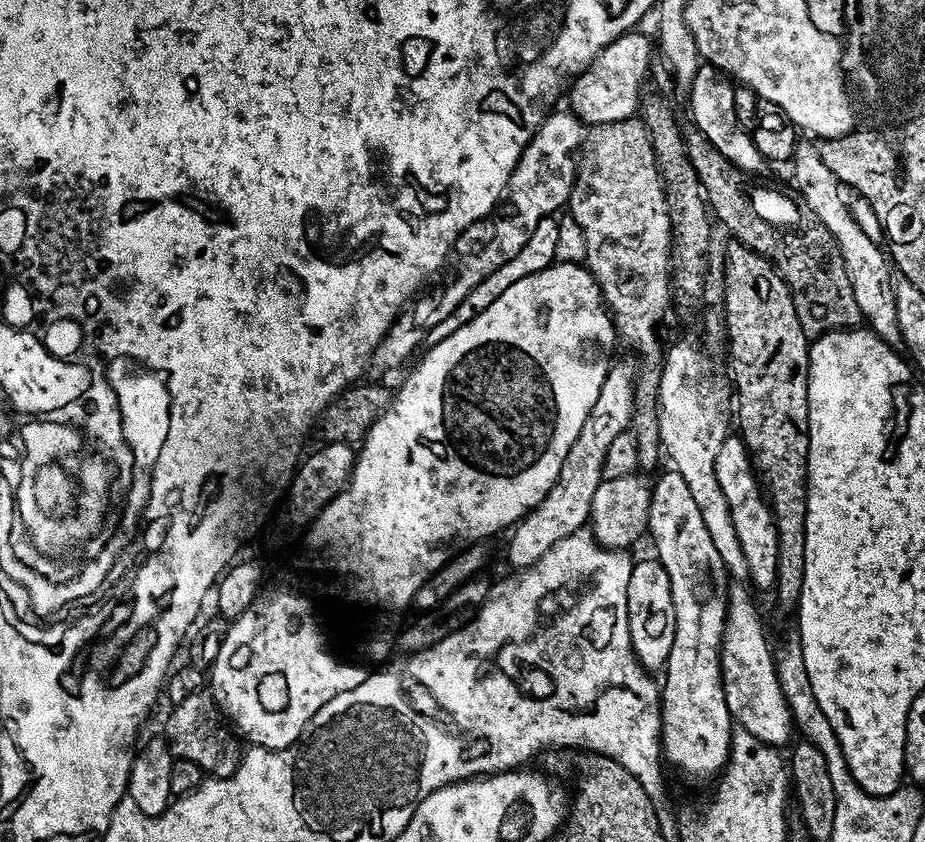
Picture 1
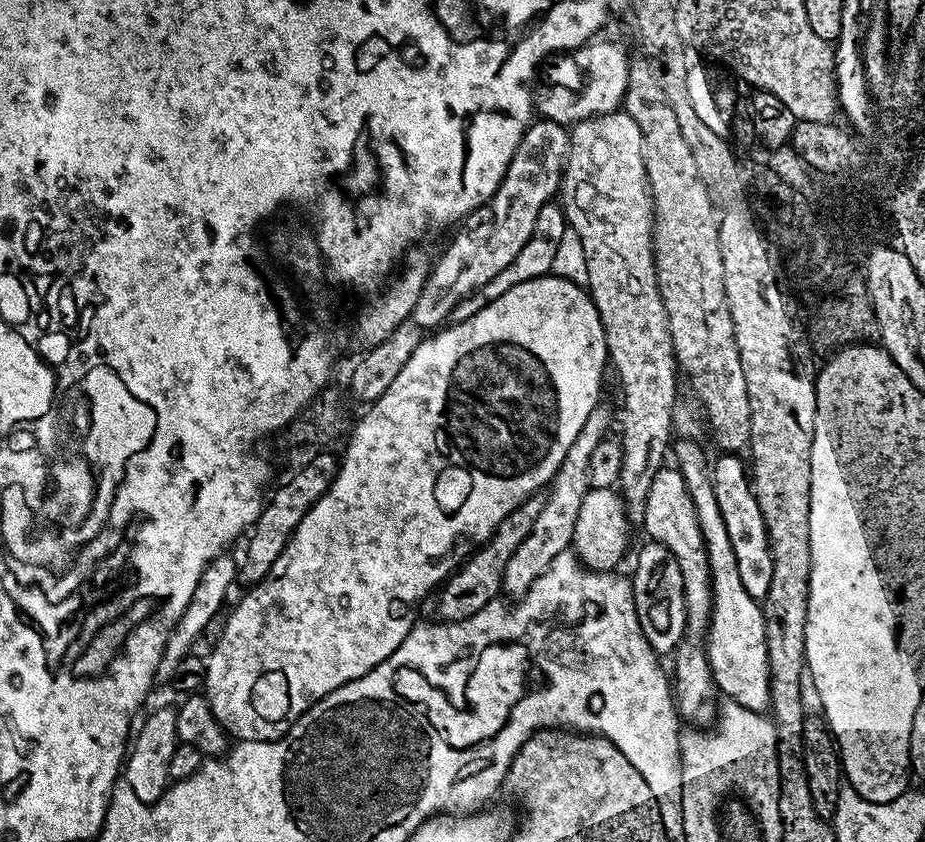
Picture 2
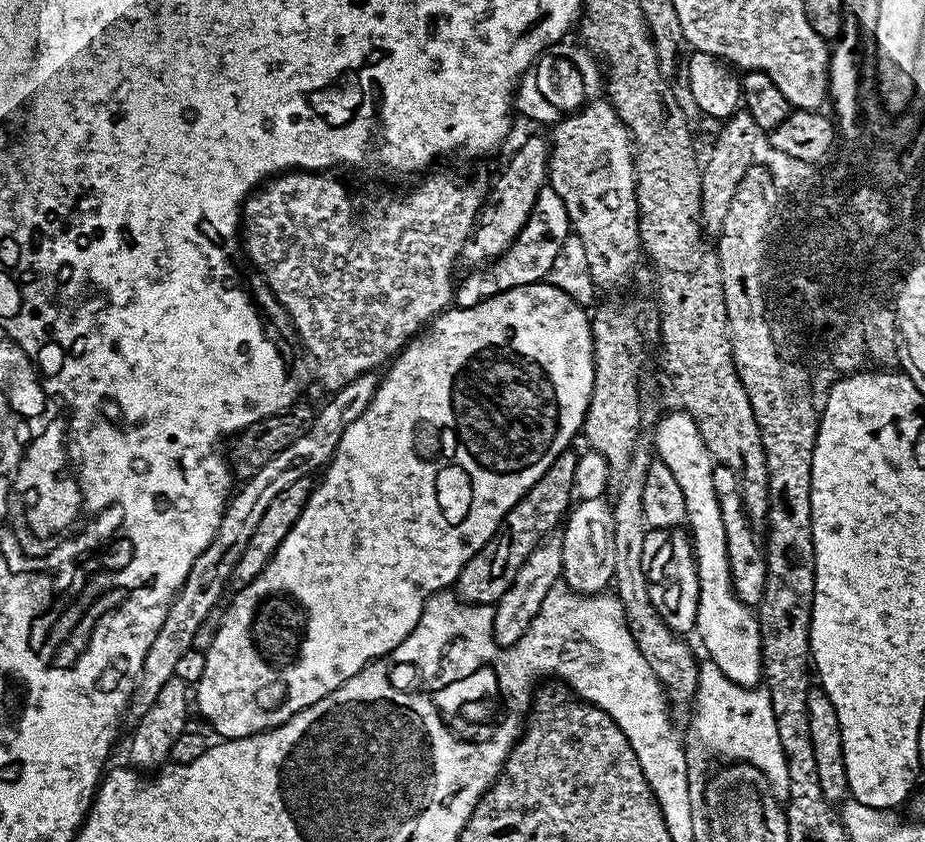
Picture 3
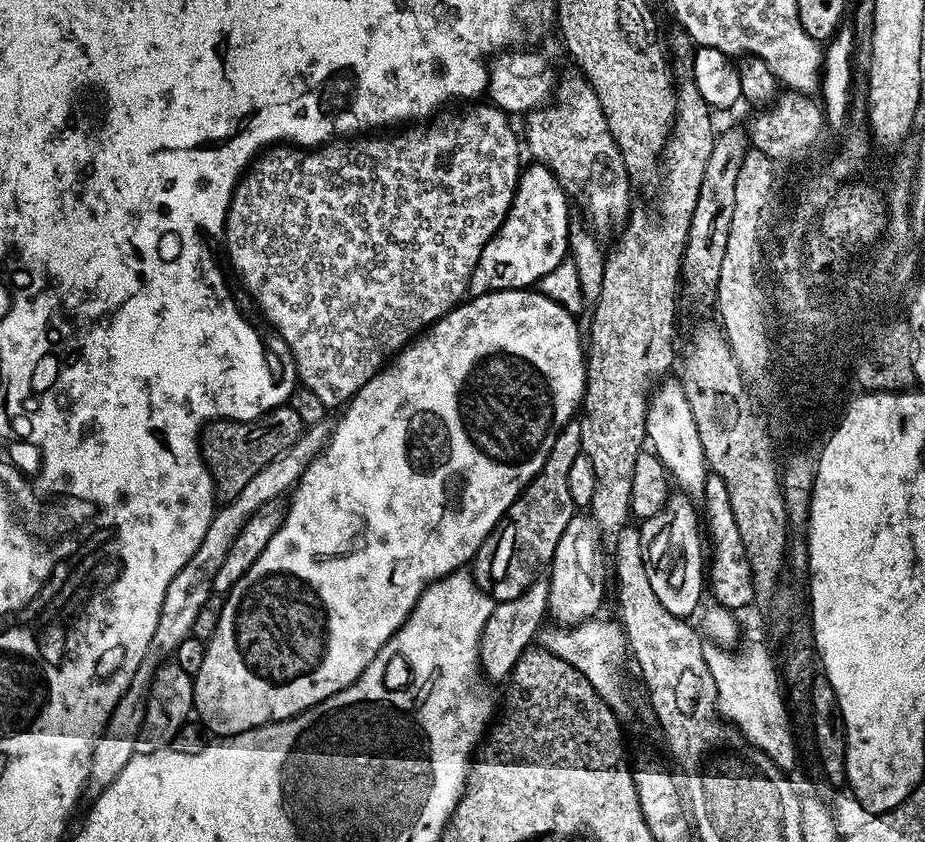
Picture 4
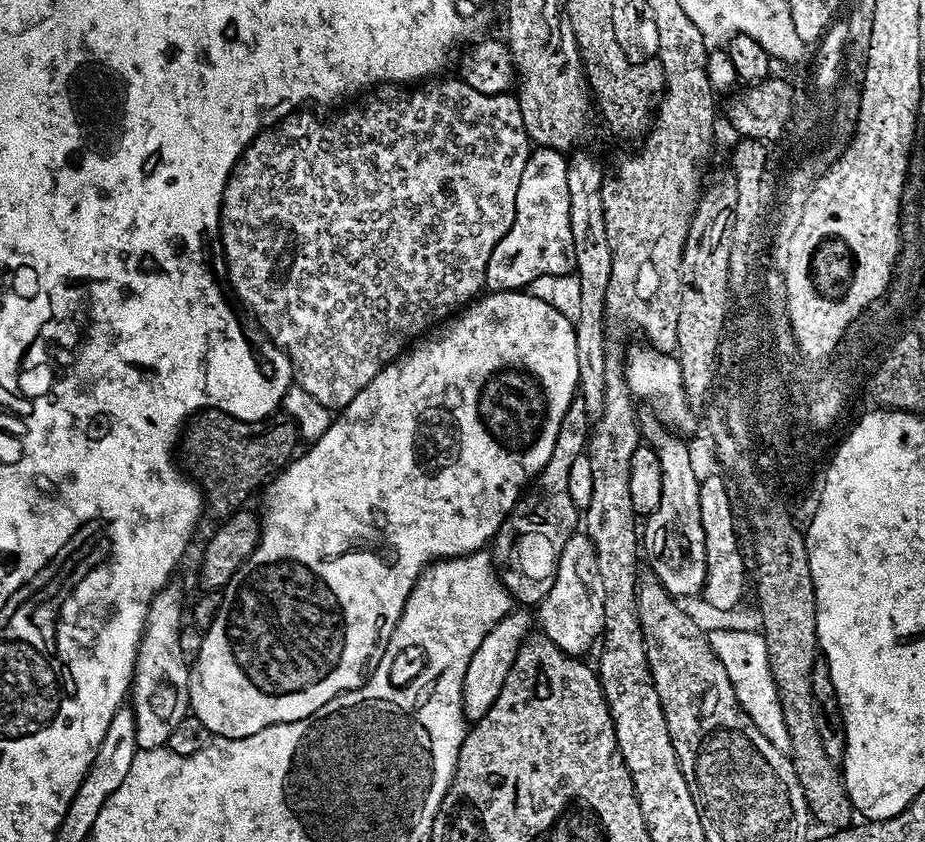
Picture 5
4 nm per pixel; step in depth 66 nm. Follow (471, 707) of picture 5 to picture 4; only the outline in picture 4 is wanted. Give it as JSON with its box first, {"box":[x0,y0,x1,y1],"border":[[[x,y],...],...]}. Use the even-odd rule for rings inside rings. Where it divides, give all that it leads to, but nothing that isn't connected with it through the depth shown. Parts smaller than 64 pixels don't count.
{"box":[480,579,549,681],"border":[[[535,579],[531,586],[516,599],[499,601],[492,609],[491,616],[480,635],[480,666],[485,677],[492,680],[507,681],[511,677],[518,658],[527,648],[533,647],[538,633],[548,614],[549,586],[548,580]]]}

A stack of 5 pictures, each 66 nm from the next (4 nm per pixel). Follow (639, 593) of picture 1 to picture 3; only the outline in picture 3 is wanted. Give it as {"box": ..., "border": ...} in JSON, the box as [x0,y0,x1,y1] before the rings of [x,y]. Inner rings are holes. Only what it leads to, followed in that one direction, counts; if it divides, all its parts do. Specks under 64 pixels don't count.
{"box":[642,528,700,634],"border":[[[662,528],[651,529],[646,534],[646,546],[642,550],[642,558],[646,565],[644,573],[654,610],[672,632],[688,634],[696,626],[700,587],[696,573],[696,557],[692,555],[689,537],[681,532]]]}

